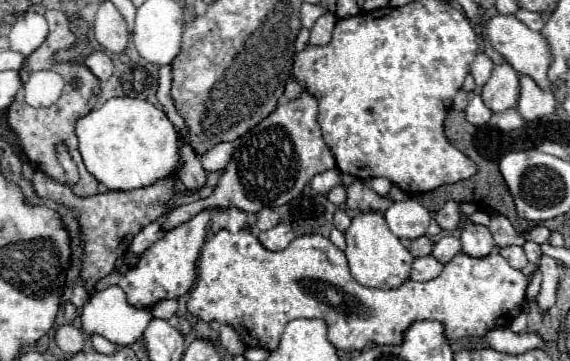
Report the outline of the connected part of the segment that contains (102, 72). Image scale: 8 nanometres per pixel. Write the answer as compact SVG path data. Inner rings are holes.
M101 50L91 52L91 54L83 60L83 64L85 64L101 82L105 82L105 80L111 76L111 72L113 72L113 62L111 62L109 54L107 54L107 52L101 52Z

